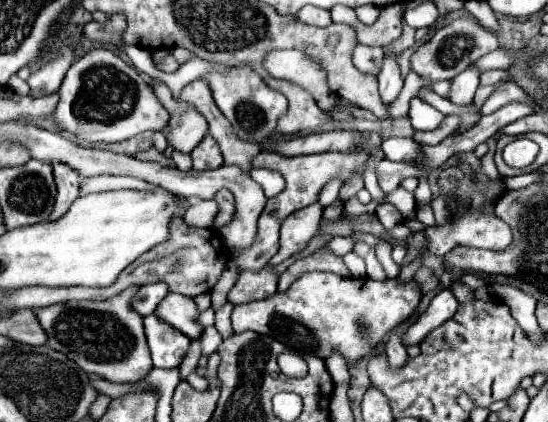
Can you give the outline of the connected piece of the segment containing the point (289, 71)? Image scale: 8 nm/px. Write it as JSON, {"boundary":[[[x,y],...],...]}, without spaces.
{"boundary":[[[272,51],[264,59],[264,67],[272,77],[294,81],[308,89],[320,109],[336,105],[336,99],[330,95],[326,85],[326,73],[316,61],[306,57],[302,51]]]}

